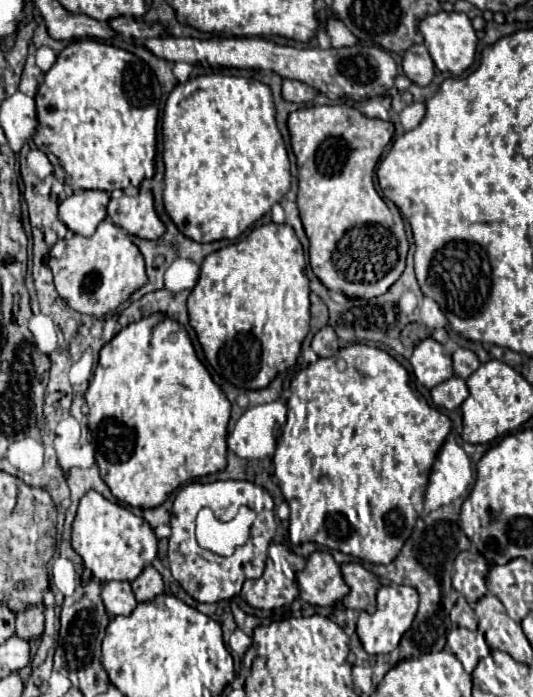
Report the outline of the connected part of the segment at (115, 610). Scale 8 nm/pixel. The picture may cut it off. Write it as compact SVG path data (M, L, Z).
M109 581L109 583L105 583L101 597L103 597L103 603L105 603L109 617L129 615L137 605L137 599L133 595L129 581Z

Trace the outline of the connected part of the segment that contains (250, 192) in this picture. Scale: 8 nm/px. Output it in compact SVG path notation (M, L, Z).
M213 73L175 85L163 111L163 199L167 213L187 237L199 243L237 239L289 191L289 157L275 115L271 89L257 79Z

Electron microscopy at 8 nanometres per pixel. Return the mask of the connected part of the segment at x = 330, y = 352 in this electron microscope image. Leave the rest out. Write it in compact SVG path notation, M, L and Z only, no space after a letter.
M325 325L311 341L311 347L313 351L319 355L319 357L333 357L337 351L339 351L339 337L337 333Z

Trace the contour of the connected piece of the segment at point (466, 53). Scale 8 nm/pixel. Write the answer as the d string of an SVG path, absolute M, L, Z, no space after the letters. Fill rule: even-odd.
M437 11L433 15L423 17L423 21L419 23L419 29L425 37L425 47L429 49L429 55L435 63L435 67L439 71L449 71L453 75L461 75L463 71L467 71L475 59L475 49L477 49L477 35L475 29L471 25L471 19L465 13L457 13L457 11Z

